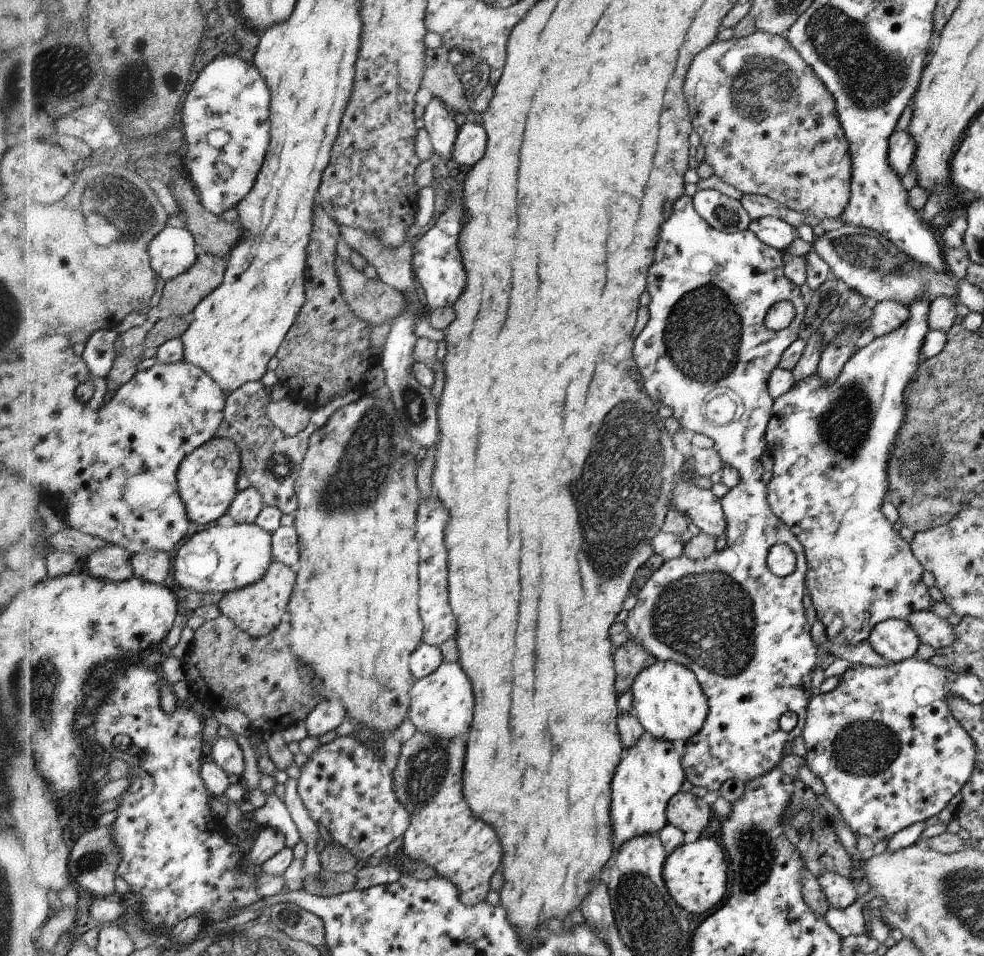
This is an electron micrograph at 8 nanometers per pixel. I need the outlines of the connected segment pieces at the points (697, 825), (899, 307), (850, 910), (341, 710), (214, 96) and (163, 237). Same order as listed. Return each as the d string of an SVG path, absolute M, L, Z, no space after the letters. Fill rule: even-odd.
M692 791L678 792L668 804L668 824L685 832L702 832L710 824L710 808Z
M882 301L873 308L869 327L874 336L881 337L898 330L909 318L908 306L894 301Z
M874 888L865 893L861 899L853 902L845 909L837 909L830 906L824 918L827 923L843 938L854 935L863 935L867 933L866 922L862 916L864 903L873 900L876 896Z
M338 699L322 700L305 718L307 734L319 737L338 728L346 720L347 710L344 703Z
M220 56L210 63L199 75L187 96L183 107L184 137L189 142L189 151L185 162L189 167L191 178L197 190L203 195L206 208L215 213L230 214L232 208L237 208L242 201L254 190L258 177L262 172L270 148L270 87L255 63L234 58L234 56ZM214 130L225 130L231 139L224 147L216 148L210 142L210 134Z
M169 225L150 245L154 270L166 281L187 273L199 259L196 244L197 239L190 229Z

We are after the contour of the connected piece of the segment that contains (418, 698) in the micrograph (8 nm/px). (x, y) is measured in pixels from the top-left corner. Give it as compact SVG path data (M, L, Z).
M442 661L442 664L428 676L418 679L410 694L410 722L416 731L433 735L436 739L448 739L466 734L472 724L474 694L472 684L464 670L456 663Z

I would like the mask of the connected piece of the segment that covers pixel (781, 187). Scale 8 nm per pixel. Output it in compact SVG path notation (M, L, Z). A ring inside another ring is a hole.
M756 30L747 37L733 37L726 42L714 42L710 50L702 50L702 54L696 58L694 68L690 66L690 78L686 78L686 94L690 94L690 110L694 110L694 126L698 126L697 133L705 148L703 160L714 169L714 174L720 180L734 186L743 195L766 195L782 206L787 206L803 215L816 216L820 220L838 218L845 212L850 198L850 152L848 152L848 142L844 138L844 129L838 125L839 118L833 94L828 92L825 83L818 78L812 67L804 62L800 53L785 36Z

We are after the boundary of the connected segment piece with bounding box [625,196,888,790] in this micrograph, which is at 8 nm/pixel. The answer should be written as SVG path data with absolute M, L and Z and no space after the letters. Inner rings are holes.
M686 196L678 200L678 206L674 206L674 214L670 216L670 222L666 222L666 226L662 226L662 242L658 242L658 258L654 258L654 270L650 270L650 320L646 324L646 328L640 332L638 336L638 346L634 346L634 360L637 362L638 370L641 371L641 377L644 379L645 391L647 395L658 405L668 406L672 410L672 416L678 419L686 430L696 434L696 438L692 440L692 445L697 449L710 448L710 442L706 442L704 446L704 438L712 440L715 443L715 449L719 452L720 458L723 459L723 464L726 467L735 468L741 474L741 481L731 488L728 493L721 498L724 505L725 521L728 523L728 545L721 551L714 553L712 556L695 561L688 558L686 555L679 556L677 559L666 561L661 568L653 572L651 578L644 584L638 596L638 602L632 609L628 618L625 621L627 624L630 638L636 642L640 642L653 654L658 661L674 661L682 666L689 667L694 671L702 690L707 696L709 711L702 725L700 732L694 734L686 741L686 754L681 758L684 763L685 778L696 787L704 787L707 790L720 790L720 787L726 781L753 781L756 777L761 777L769 770L774 768L774 764L778 764L784 756L784 744L792 742L796 736L802 734L802 728L805 728L804 720L808 716L806 706L809 706L808 700L812 696L810 692L810 672L814 670L814 664L820 662L823 666L826 664L826 657L830 654L836 657L848 660L848 662L856 665L866 665L869 667L881 667L887 664L887 660L881 657L870 645L868 641L861 642L859 645L837 645L830 640L824 644L816 644L812 638L811 626L806 626L806 616L804 616L804 574L806 572L805 548L798 542L795 535L789 526L782 518L778 518L773 513L769 506L767 486L762 481L764 468L760 463L760 456L766 458L766 450L769 450L769 422L774 418L774 398L770 396L768 380L772 376L774 369L777 366L782 366L782 358L786 358L786 350L790 350L790 346L794 346L794 342L798 342L800 338L800 324L806 316L806 307L808 296L802 295L802 286L795 283L785 274L785 262L782 262L782 253L774 247L763 243L749 228L742 232L727 233L726 231L716 230L711 227L697 213L693 205L693 197ZM780 301L791 301L795 308L796 316L790 323L790 326L779 331L770 330L765 325L765 318L773 306ZM775 544L787 544L797 556L797 568L792 574L785 577L776 576L767 565L767 554L770 548ZM785 712L796 712L798 722L795 729L786 732L780 729L778 720Z

